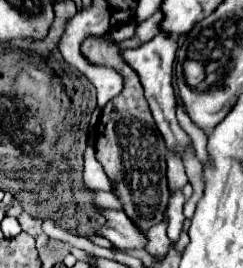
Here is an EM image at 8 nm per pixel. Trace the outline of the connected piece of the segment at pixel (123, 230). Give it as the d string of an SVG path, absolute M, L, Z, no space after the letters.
M102 210L106 222L98 228L98 236L110 240L116 248L144 248L146 234L138 234L136 226L128 222L128 216L122 210Z

